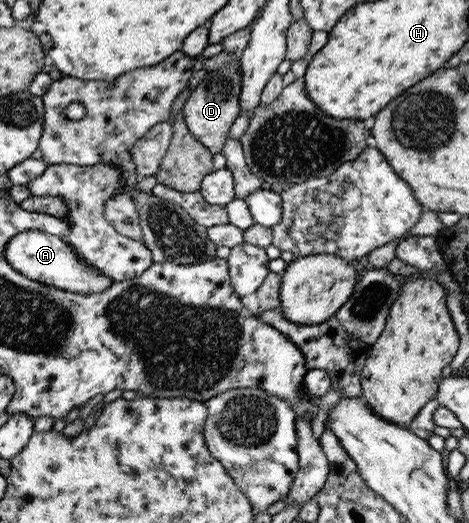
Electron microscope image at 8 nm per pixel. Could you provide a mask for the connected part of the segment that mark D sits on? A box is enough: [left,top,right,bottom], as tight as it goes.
[182,60,243,155]

